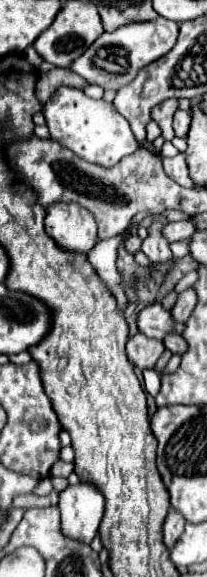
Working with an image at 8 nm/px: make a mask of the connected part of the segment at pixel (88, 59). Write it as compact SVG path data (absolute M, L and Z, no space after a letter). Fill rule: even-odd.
M161 16L153 22L127 24L115 32L103 32L85 50L85 54L71 64L71 70L77 72L79 76L83 76L89 84L119 90L121 86L129 84L141 68L145 68L147 64L151 64L151 62L159 60L163 54L167 54L175 46L177 36L179 36L179 24L165 20Z

